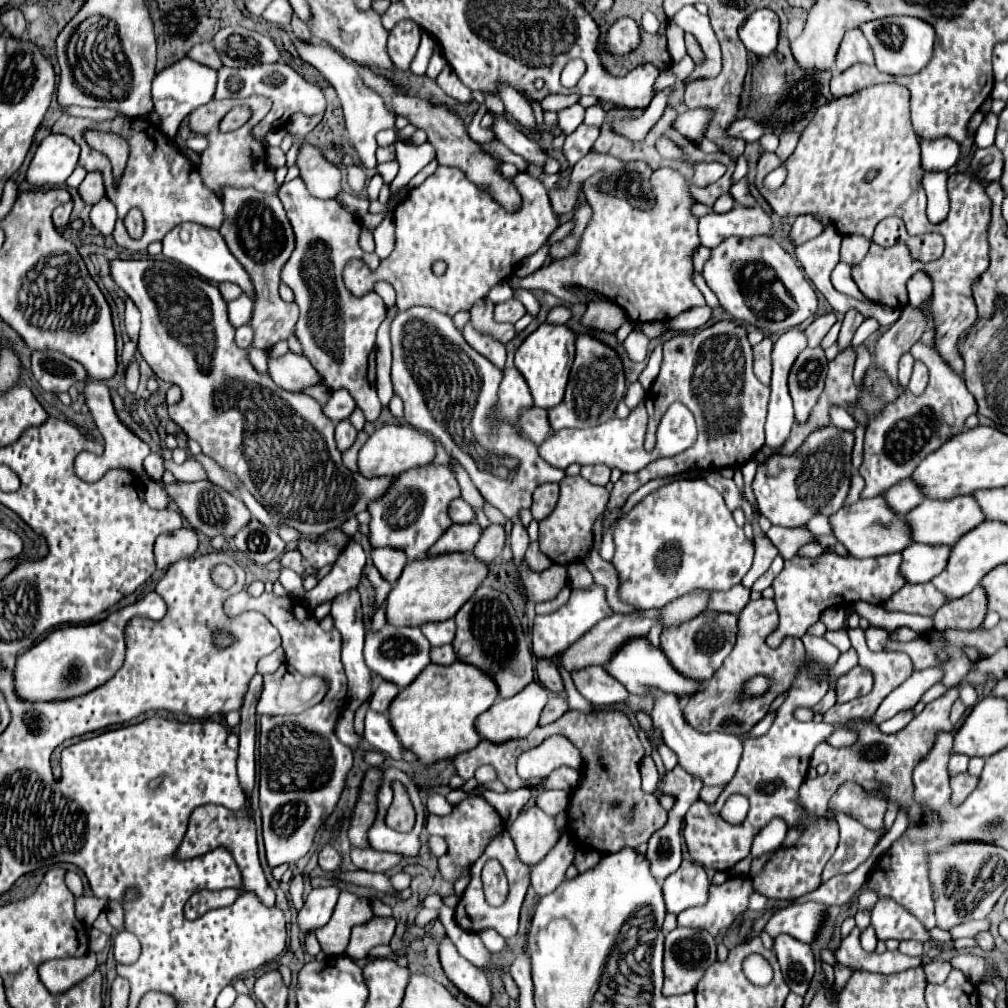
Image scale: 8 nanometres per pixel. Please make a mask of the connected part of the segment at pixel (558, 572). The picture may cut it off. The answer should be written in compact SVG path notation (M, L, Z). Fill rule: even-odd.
M524 559L518 571L522 581L524 581L524 587L528 591L528 601L532 605L552 601L562 591L562 587L566 587L566 583L568 583L566 565L556 565L554 563L550 569L542 571L542 573L536 573L528 567Z

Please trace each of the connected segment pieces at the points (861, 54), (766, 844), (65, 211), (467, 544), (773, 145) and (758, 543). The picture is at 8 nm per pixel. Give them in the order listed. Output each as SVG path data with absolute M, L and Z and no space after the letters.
M850 29L844 33L844 39L836 53L836 69L844 71L852 67L854 63L866 63L874 65L874 55L870 51L870 45L866 43L866 37L860 29Z
M772 819L772 821L756 835L754 845L752 845L752 855L758 857L758 855L768 853L770 849L778 847L778 843L782 841L782 837L786 835L786 829L788 829L786 821L782 821L782 819Z
M70 199L68 203L64 203L64 205L60 205L60 207L56 207L56 209L54 209L54 215L52 215L52 219L54 219L54 225L56 225L56 227L60 227L60 225L66 225L66 223L70 221L72 207L74 207L74 201Z
M472 521L472 523L454 523L452 527L448 527L444 531L444 535L438 539L438 543L434 543L434 547L430 547L428 555L440 555L440 553L450 553L450 551L464 551L470 553L474 551L478 539L482 537L482 527Z
M767 133L759 139L758 143L766 152L774 153L779 145L779 139L774 133Z
M753 508L753 534L754 534L754 543L755 543L755 554L752 566L746 575L744 575L742 579L742 585L744 587L752 587L754 585L754 581L760 577L760 575L764 575L766 571L772 565L772 561L774 561L774 557L778 555L778 550L772 544L772 541L768 539L765 533L759 527L758 519L760 517L760 513L757 508Z

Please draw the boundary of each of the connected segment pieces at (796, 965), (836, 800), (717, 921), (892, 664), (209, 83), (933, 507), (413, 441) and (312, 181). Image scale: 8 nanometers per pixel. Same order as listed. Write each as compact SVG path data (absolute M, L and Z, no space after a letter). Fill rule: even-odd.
M778 935L774 939L774 953L790 991L796 995L804 995L814 975L814 953L810 945L790 935Z
M844 783L836 795L830 799L828 817L830 821L836 819L836 813L844 813L864 827L872 831L884 829L884 813L886 813L886 801L868 795L862 787L856 783Z
M742 875L730 877L722 885L710 885L708 901L678 915L678 925L708 931L712 937L726 935L734 921L748 911L748 899L752 893L752 879Z
M858 627L858 629L846 629L850 641L852 641L852 647L858 651L858 657L860 657L860 663L864 669L868 669L874 677L874 687L866 697L858 697L850 703L844 703L844 705L834 705L830 711L824 713L824 721L826 723L840 723L840 721L846 721L846 719L852 719L852 717L868 717L876 711L876 707L881 704L889 693L904 683L904 679L908 679L912 675L912 663L910 663L910 657L906 653L890 653L890 651L882 651L882 653L872 653L868 647L866 647L866 641L864 641L864 631Z
M188 57L172 63L170 67L164 67L160 73L156 73L156 77L152 81L151 94L154 110L161 117L161 131L168 138L174 138L178 125L190 115L190 111L208 103L214 97L214 89L216 89L216 69L194 63Z
M960 495L954 499L924 499L914 511L906 513L906 521L910 523L912 539L918 543L954 545L962 535L966 535L966 531L986 521L986 515L982 513L974 495Z
M398 423L384 425L376 433L372 433L370 439L364 443L364 447L360 449L358 471L362 475L366 475L366 477L398 475L400 471L408 471L408 469L432 463L434 453L436 453L434 451L434 443L432 443L432 439L426 433L416 431L410 425L398 425Z
M300 139L296 165L300 169L302 181L314 197L332 199L336 193L342 191L342 173L324 157L320 147Z

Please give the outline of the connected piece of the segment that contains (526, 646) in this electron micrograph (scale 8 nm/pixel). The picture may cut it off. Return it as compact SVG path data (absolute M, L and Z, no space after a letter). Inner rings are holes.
M478 587L472 599L468 599L460 611L456 613L456 637L452 641L454 649L450 645L444 647L432 647L430 659L438 665L450 665L456 661L472 663L480 667L482 671L488 671L488 675L498 681L500 695L502 697L514 697L518 691L522 691L528 683L534 679L532 671L532 649L530 643L522 631L522 625L516 617L516 611L508 599L506 593L490 589L490 587Z

